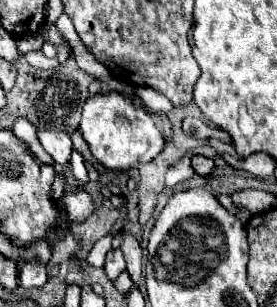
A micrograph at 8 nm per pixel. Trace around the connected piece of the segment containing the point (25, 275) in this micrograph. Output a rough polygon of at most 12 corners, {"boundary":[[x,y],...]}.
{"boundary":[[25,261],[19,269],[23,287],[41,287],[47,269],[41,263]]}

